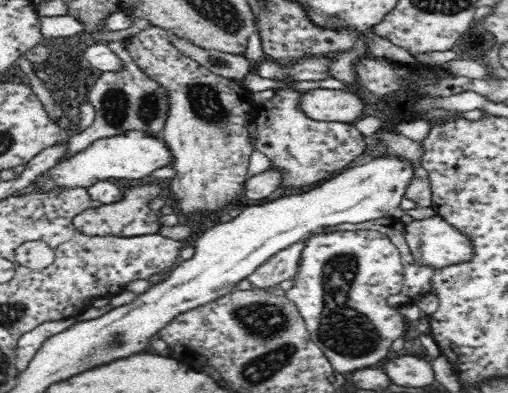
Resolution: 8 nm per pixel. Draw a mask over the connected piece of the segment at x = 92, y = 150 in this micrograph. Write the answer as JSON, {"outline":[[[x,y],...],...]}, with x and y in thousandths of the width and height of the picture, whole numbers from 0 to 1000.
{"outline":[[[252,336],[244,346],[220,346],[185,361],[177,377],[150,392],[138,407],[110,412],[94,438],[87,438],[65,471],[87,471],[87,486],[106,476],[148,476],[173,478],[197,458],[228,453],[228,458],[276,458],[295,448],[303,433],[321,422],[335,422],[337,397],[329,387],[323,364],[315,351],[285,346],[278,336]]]}

